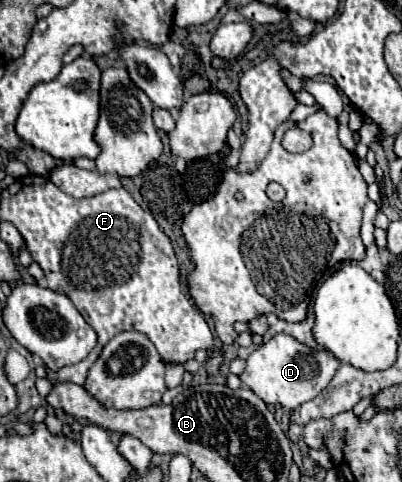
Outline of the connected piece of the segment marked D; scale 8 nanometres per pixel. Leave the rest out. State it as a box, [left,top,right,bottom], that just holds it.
[240,333,340,409]

